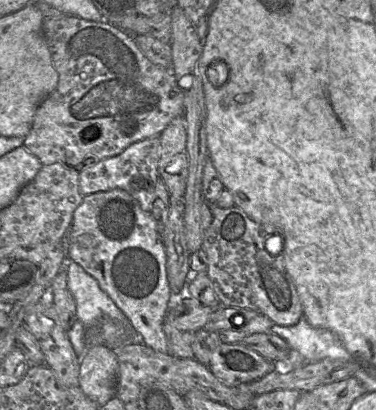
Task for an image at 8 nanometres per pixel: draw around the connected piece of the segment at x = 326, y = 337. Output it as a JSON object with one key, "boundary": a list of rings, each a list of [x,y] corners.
{"boundary":[[[304,317],[291,326],[274,324],[270,333],[283,338],[290,348],[297,350],[305,364],[324,359],[342,361],[353,359],[332,331],[314,327]]]}

